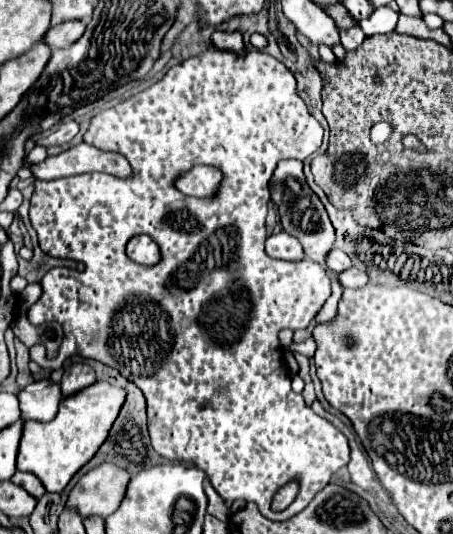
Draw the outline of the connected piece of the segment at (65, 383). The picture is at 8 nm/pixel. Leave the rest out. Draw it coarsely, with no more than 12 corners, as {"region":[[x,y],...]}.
{"region":[[75,363],[63,373],[61,393],[69,397],[93,383],[95,371]]}

